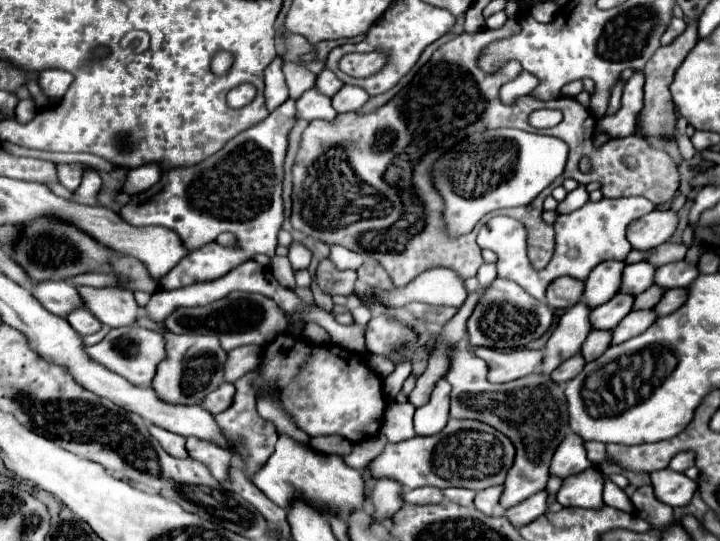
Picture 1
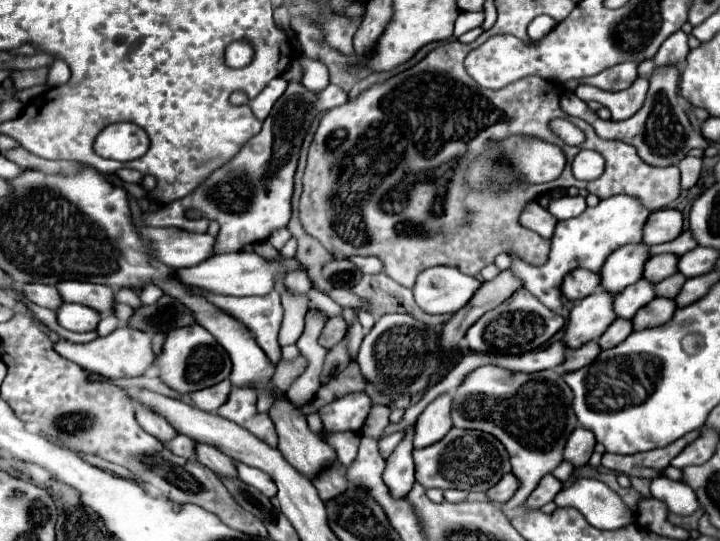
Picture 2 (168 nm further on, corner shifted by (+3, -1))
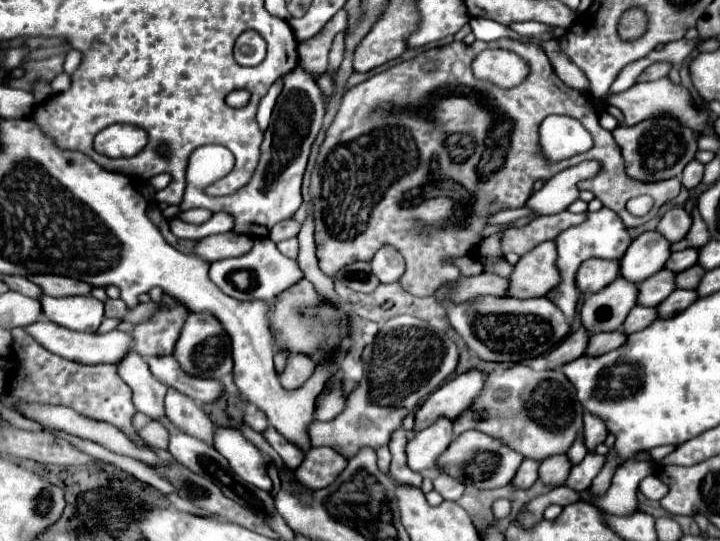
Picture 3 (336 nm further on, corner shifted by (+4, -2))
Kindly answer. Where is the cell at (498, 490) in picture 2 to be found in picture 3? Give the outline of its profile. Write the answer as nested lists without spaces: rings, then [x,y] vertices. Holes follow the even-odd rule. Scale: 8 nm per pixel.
[[[524,459],[522,465],[518,467],[518,471],[516,471],[516,475],[514,475],[514,479],[512,479],[510,485],[514,485],[516,489],[528,489],[528,487],[532,487],[536,483],[536,479],[538,479],[538,467],[540,465],[532,463],[532,459]]]

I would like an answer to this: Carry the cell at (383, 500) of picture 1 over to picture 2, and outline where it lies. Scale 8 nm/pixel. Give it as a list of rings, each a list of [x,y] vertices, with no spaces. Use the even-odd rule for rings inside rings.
[[[415,426],[405,428],[403,440],[397,444],[393,454],[387,458],[387,468],[383,472],[383,480],[389,486],[395,498],[403,498],[413,488],[413,434]]]

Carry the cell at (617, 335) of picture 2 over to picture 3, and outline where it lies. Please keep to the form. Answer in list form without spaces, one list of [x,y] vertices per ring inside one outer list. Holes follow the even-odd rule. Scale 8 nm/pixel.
[[[634,307],[634,309],[628,313],[626,321],[622,323],[620,331],[622,331],[624,335],[642,331],[642,329],[648,327],[654,319],[656,319],[656,309],[654,309],[654,307]]]

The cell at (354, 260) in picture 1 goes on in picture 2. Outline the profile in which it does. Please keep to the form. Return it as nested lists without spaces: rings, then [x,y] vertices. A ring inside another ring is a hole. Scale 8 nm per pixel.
[[[353,256],[353,258],[349,258],[355,266],[359,266],[359,270],[363,272],[363,274],[379,274],[379,272],[383,272],[383,262],[379,260],[379,258],[375,258],[375,256],[367,256],[367,258],[361,258],[361,256]]]

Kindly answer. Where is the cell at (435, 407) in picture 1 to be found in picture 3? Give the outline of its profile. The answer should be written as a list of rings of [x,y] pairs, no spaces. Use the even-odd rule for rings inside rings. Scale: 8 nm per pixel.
[[[440,417],[436,423],[416,433],[416,437],[408,441],[406,445],[408,467],[418,473],[432,469],[436,455],[440,455],[452,439],[454,439],[452,421],[448,417]]]

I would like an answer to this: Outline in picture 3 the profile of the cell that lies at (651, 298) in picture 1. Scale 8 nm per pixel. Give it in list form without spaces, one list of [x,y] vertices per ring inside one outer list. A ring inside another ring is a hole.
[[[694,265],[688,271],[682,271],[676,275],[676,289],[694,289],[700,281],[700,275],[704,275],[704,269]]]

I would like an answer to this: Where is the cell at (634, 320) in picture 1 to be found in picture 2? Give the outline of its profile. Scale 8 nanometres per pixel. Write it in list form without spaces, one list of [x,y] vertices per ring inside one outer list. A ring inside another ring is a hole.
[[[655,298],[653,302],[643,306],[635,314],[633,326],[635,326],[635,330],[645,330],[645,328],[661,326],[661,324],[669,322],[669,318],[673,316],[675,310],[677,310],[677,304],[675,304],[673,298]]]

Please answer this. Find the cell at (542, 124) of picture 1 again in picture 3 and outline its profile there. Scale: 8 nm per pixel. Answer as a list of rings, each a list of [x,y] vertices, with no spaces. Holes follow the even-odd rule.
[[[668,115],[650,117],[632,127],[618,125],[612,131],[612,135],[622,149],[628,175],[640,181],[660,181],[660,179],[678,177],[682,169],[696,157],[696,151],[698,151],[698,145],[696,145],[698,139],[694,131]]]

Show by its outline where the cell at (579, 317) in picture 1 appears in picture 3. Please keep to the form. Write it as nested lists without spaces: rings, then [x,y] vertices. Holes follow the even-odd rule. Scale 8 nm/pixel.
[[[618,277],[602,291],[592,293],[584,299],[580,319],[590,335],[618,331],[620,323],[626,319],[628,311],[634,305],[636,305],[636,285]]]

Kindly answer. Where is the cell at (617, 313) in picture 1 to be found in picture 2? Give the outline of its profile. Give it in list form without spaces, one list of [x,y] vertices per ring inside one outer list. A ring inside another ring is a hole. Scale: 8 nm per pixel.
[[[641,278],[633,286],[627,286],[621,294],[615,298],[615,312],[619,318],[633,318],[639,308],[649,304],[655,298],[655,284]]]

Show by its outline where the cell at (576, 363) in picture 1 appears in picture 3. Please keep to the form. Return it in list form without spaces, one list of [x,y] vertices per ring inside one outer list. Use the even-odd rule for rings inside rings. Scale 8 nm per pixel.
[[[612,331],[612,333],[596,333],[596,335],[590,337],[584,355],[586,355],[586,357],[598,357],[598,355],[604,355],[604,353],[616,349],[618,345],[622,345],[624,341],[626,341],[626,335],[620,335],[620,331]]]

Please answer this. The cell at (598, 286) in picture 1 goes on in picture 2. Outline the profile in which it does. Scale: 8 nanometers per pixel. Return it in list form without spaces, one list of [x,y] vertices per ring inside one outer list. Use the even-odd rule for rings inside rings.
[[[643,242],[621,246],[619,250],[615,250],[599,272],[603,290],[619,294],[623,288],[643,278],[643,266],[649,258],[649,246]]]

